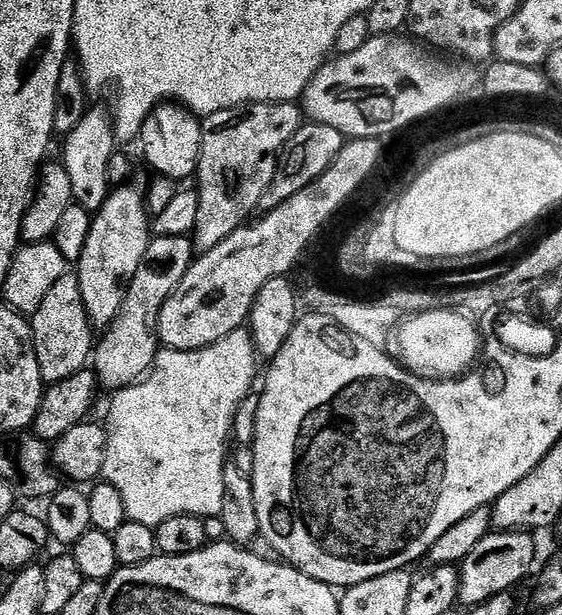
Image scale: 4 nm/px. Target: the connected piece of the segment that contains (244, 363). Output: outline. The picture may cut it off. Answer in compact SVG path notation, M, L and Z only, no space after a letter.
M246 327L233 330L229 334L225 334L225 338L221 338L217 342L213 342L204 348L194 348L186 352L185 350L177 350L176 348L163 348L155 355L155 364L151 367L150 372L143 377L137 384L131 384L127 388L118 389L114 393L115 396L111 400L111 413L105 419L105 427L107 430L107 449L105 450L105 466L103 467L102 479L106 483L117 486L117 490L121 490L121 499L125 501L125 510L127 511L127 519L133 522L141 522L145 526L155 529L161 522L165 522L174 516L218 516L219 511L223 509L223 498L221 494L225 490L225 474L223 466L229 456L229 448L227 452L227 440L232 439L233 429L235 426L235 415L241 406L241 402L252 391L251 388L256 387L257 377L261 372L261 357L255 351L255 343L251 337L250 331Z

